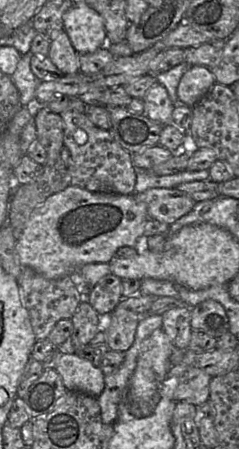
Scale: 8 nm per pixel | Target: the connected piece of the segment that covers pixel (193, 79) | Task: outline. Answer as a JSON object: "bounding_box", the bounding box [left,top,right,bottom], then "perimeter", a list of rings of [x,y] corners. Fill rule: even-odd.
{"bounding_box":[178,66,216,108],"perimeter":[[[189,66],[182,75],[178,87],[178,104],[192,108],[216,83],[215,78],[205,66]]]}

